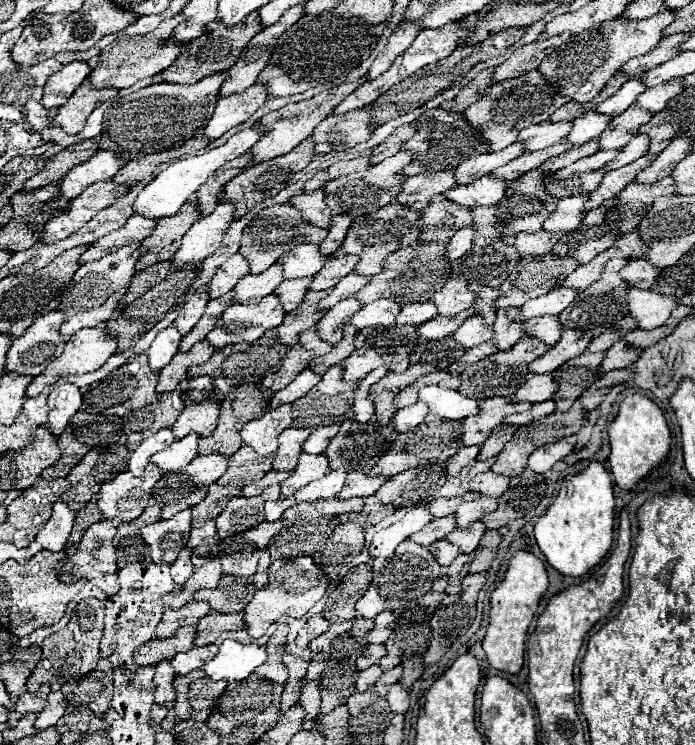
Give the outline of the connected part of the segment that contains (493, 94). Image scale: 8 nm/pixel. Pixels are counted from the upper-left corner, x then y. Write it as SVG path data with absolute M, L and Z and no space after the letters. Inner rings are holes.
M538 69L532 73L526 73L518 79L508 79L494 83L490 89L486 89L484 97L470 105L468 111L464 111L464 117L472 121L472 125L478 125L478 129L488 137L488 143L492 145L492 151L500 151L512 143L518 141L518 131L532 125L532 123L544 123L550 119L550 115L566 105L570 99L558 93L556 87L552 87Z

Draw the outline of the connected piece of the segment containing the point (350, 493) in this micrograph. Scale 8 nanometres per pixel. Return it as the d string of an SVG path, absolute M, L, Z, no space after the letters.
M350 471L344 489L338 493L338 499L346 501L346 499L350 499L350 497L370 497L370 495L374 495L386 481L388 481L388 477L382 477L382 475L370 477L370 475L366 475L366 473L362 473L362 471Z

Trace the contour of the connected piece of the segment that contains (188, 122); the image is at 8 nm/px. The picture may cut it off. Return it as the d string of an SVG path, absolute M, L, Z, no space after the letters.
M216 73L194 85L178 85L164 81L138 89L126 97L118 97L104 113L100 149L120 153L120 157L132 161L162 151L164 145L168 145L162 143L162 139L180 145L182 141L194 137L194 133L198 133L198 129L202 129L208 123L220 99L220 87L226 79L228 77L224 73Z

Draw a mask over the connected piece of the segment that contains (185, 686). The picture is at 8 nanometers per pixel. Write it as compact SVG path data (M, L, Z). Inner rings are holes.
M196 669L188 675L178 675L174 679L178 697L174 707L168 711L168 715L184 715L184 717L202 719L204 723L208 723L208 717L212 715L212 709L216 703L216 695L220 697L228 685L232 683L212 681L210 677L206 677L204 669Z

